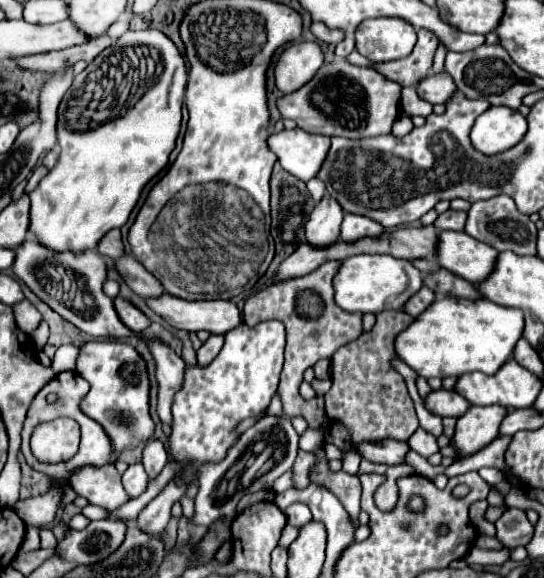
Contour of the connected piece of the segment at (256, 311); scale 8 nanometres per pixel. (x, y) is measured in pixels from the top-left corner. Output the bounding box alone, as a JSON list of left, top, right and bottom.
[243,261,361,429]

